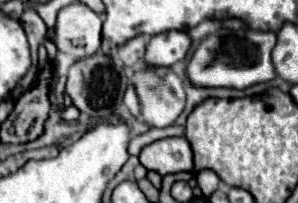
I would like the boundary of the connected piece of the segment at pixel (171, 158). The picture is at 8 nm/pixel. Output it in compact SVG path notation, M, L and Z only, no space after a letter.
M185 136L163 138L145 146L139 154L139 160L147 170L155 170L161 176L193 170L193 154Z

